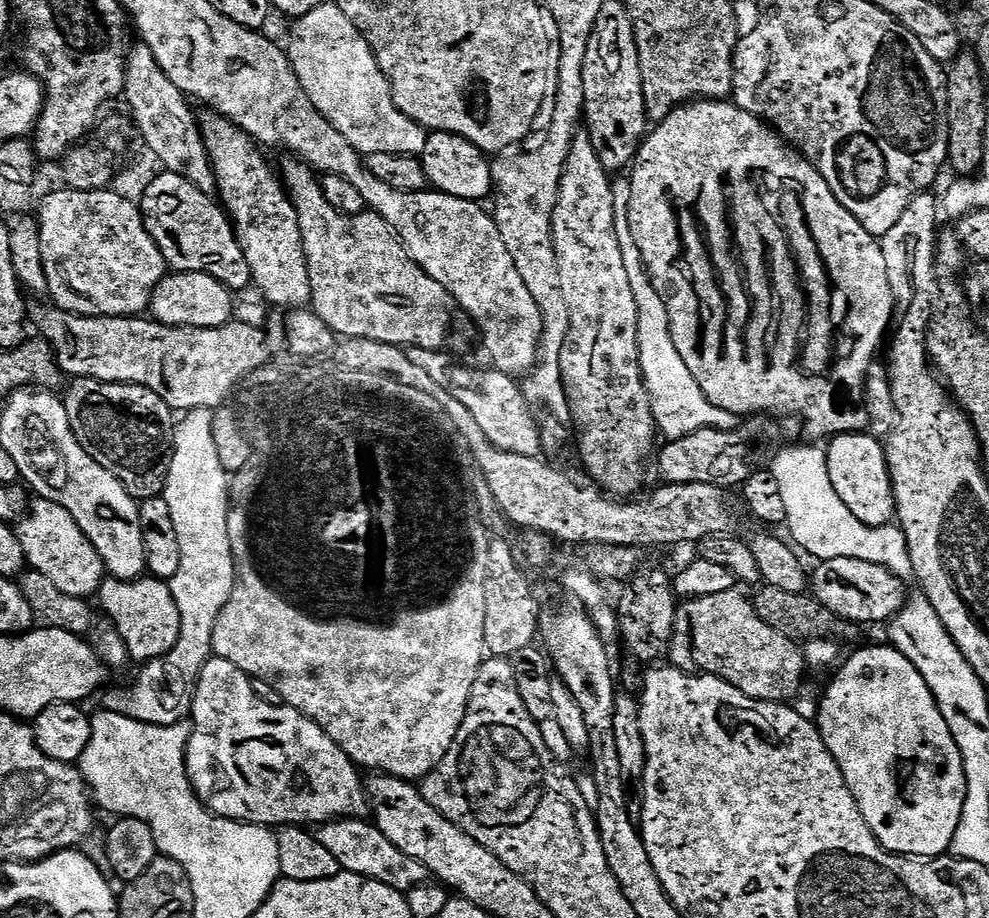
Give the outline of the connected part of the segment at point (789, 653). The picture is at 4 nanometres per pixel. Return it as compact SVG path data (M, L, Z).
M740 590L685 599L676 610L671 656L679 671L722 678L750 700L788 702L803 689L806 661L801 645L778 634L774 626L766 626L758 618L755 603Z

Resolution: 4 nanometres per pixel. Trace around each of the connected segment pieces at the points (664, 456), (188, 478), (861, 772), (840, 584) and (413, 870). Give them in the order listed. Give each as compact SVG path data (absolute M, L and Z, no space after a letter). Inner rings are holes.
M752 418L747 422L741 423L735 428L703 428L702 430L692 432L688 436L683 436L677 440L667 441L667 443L663 445L665 448L662 449L661 452L659 449L658 452L658 460L660 456L660 476L662 478L661 481L663 481L664 484L689 484L690 482L706 482L707 484L713 484L714 486L718 486L719 488L725 490L731 490L731 488L739 489L747 480L749 480L749 478L751 478L754 471L754 465L752 465L752 447L754 447L755 444L759 442L759 440L774 439L775 436L780 432L780 428L776 424L779 423L777 423L777 421L772 418Z
M199 408L183 413L181 420L184 421L174 428L172 461L162 493L174 518L174 530L178 530L178 546L182 546L182 566L178 566L178 574L170 582L181 619L181 633L168 654L139 669L132 688L108 686L99 693L99 707L103 711L154 726L183 724L191 717L192 696L202 666L214 656L214 622L218 622L218 614L222 614L222 606L226 606L236 585L236 560L232 557L232 532L228 528L230 476L218 462L212 412Z
M891 646L860 648L848 661L846 660L835 669L836 677L829 682L828 689L824 692L824 700L822 696L818 704L818 727L821 738L838 762L838 770L842 770L842 778L846 778L846 786L850 786L850 794L854 794L854 802L858 802L858 810L862 810L862 818L866 818L866 826L870 826L870 830L887 852L913 858L935 858L945 855L952 847L952 839L958 829L959 819L962 818L963 806L966 805L966 766L962 762L962 750L958 750L958 742L954 742L954 734L950 734L950 726L946 726L946 719L942 718L942 711L938 710L938 702L930 686L926 686L926 678L918 674L910 658L906 658Z
M830 558L815 565L816 573L810 576L810 592L826 610L838 614L838 618L851 624L887 625L904 608L905 581L895 576L886 566L874 562L862 562L858 558Z
M341 818L319 825L314 834L334 858L338 858L341 869L359 876L382 882L383 885L407 893L410 889L429 881L430 873L416 858L403 854L398 846L390 842L373 823L360 818Z

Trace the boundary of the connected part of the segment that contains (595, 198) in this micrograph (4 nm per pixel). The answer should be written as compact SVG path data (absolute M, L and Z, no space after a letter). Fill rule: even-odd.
M577 131L574 142L570 146L568 161L564 167L564 173L560 179L560 197L552 211L552 241L556 251L558 262L558 275L562 278L562 290L566 290L566 302L570 302L570 334L566 334L566 342L562 346L562 358L560 369L562 370L562 382L566 390L568 406L572 411L572 424L574 432L580 435L580 460L588 471L588 476L595 487L605 491L613 498L632 498L645 487L644 467L648 459L653 459L652 443L658 440L656 419L652 413L652 399L644 385L644 375L640 365L638 354L638 302L634 298L634 290L630 286L630 277L626 275L626 262L622 262L622 246L618 246L618 234L616 233L616 219L614 218L614 194L612 193L613 181L610 173L598 162L598 154L594 154L594 142L590 142L587 131Z

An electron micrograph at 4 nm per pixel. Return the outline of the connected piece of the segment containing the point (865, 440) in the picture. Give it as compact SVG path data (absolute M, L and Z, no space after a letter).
M867 431L848 432L844 436L833 436L827 441L828 473L838 498L846 502L850 514L871 528L880 528L893 523L896 514L896 499L892 489L892 479L888 473L888 463L884 444L868 436Z

